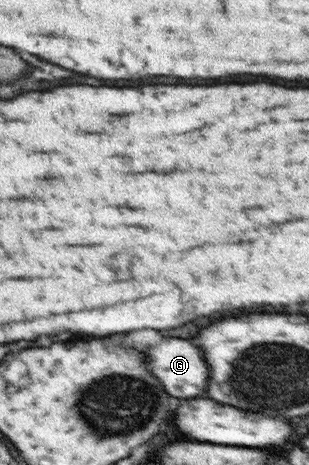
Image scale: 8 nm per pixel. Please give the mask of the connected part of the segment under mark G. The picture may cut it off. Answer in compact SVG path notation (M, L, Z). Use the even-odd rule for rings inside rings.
M163 338L161 344L147 348L147 356L151 356L151 372L163 380L163 388L171 392L175 398L195 398L195 396L205 396L207 380L209 380L209 366L205 364L203 352L199 346L179 340L179 338Z

